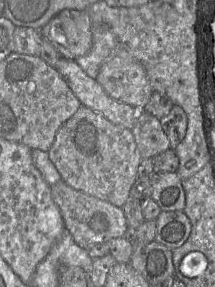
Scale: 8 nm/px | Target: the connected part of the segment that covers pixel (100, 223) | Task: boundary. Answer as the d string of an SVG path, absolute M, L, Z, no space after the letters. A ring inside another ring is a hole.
M63 180L51 186L51 195L61 212L65 229L75 243L85 250L95 244L129 235L129 227L121 207L76 190Z

